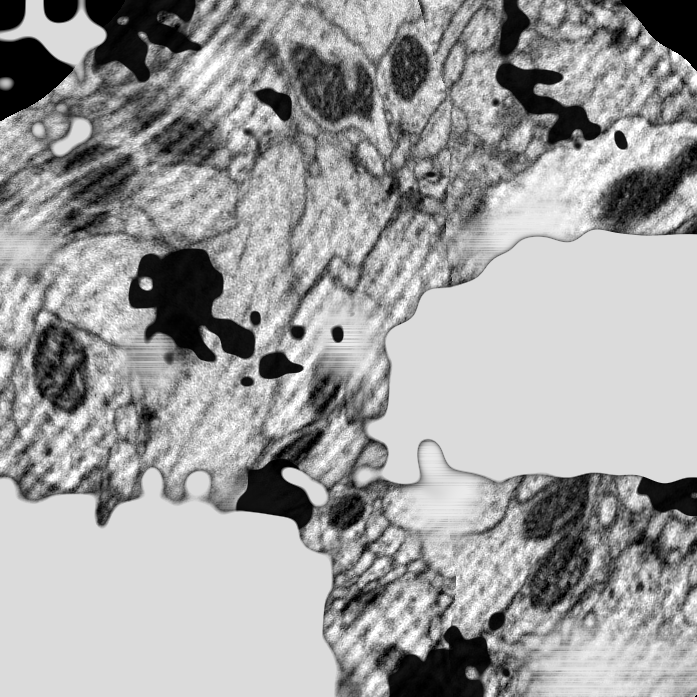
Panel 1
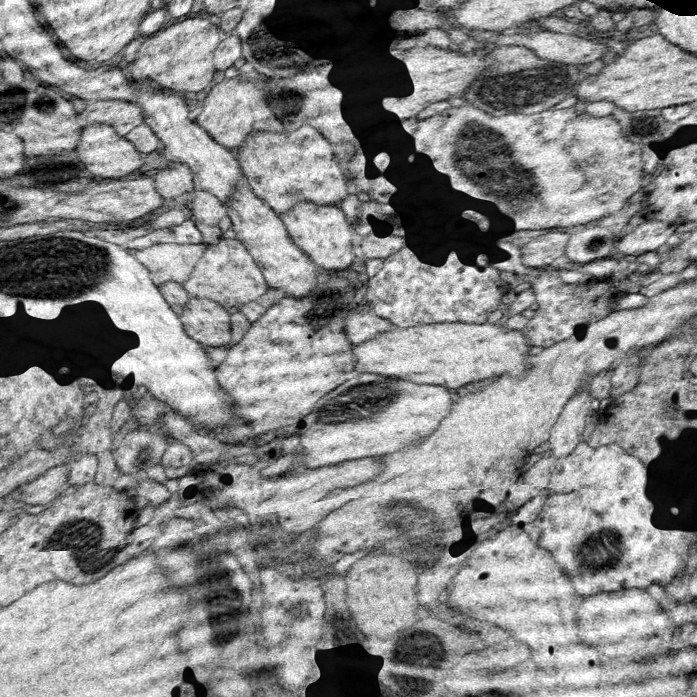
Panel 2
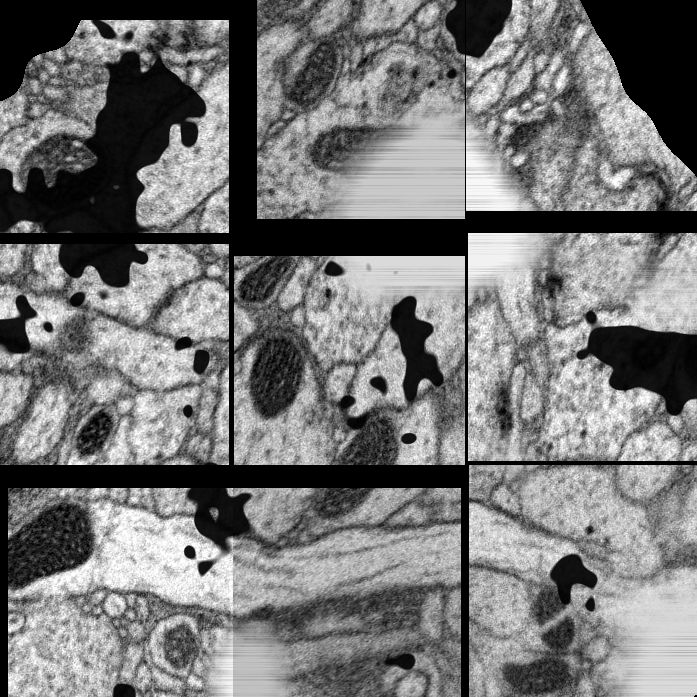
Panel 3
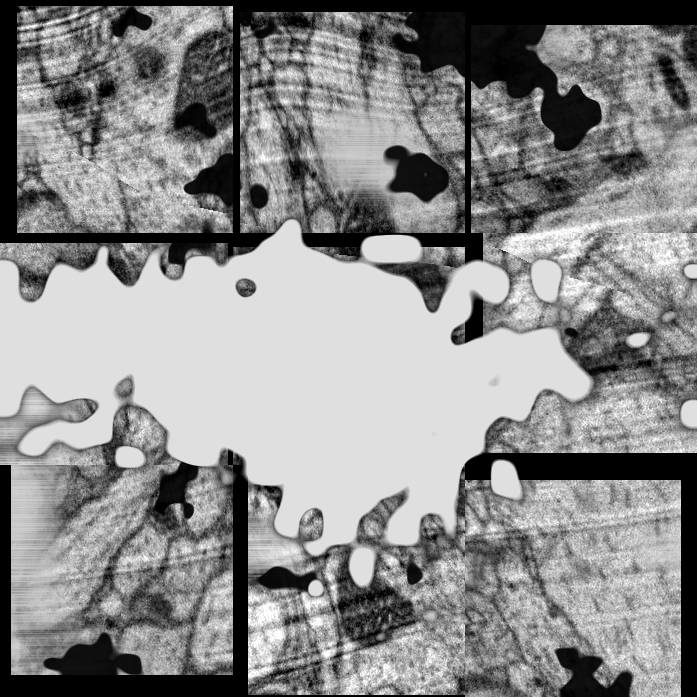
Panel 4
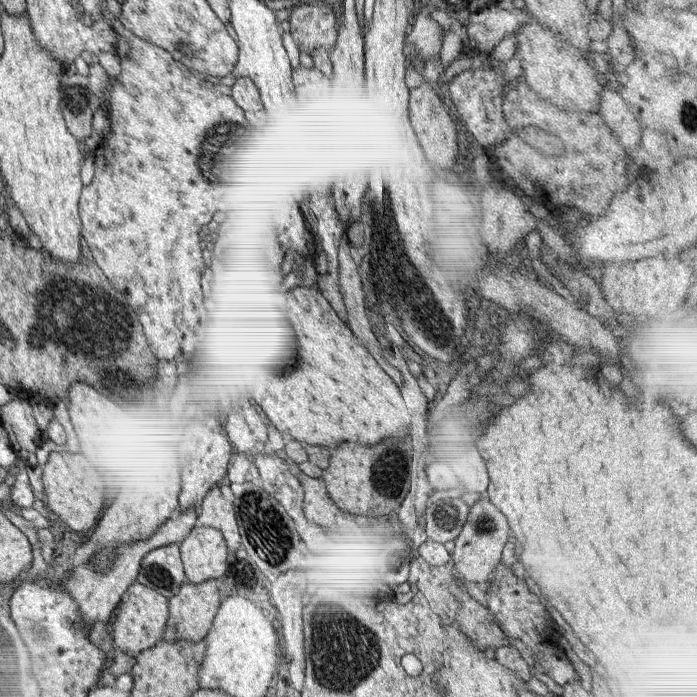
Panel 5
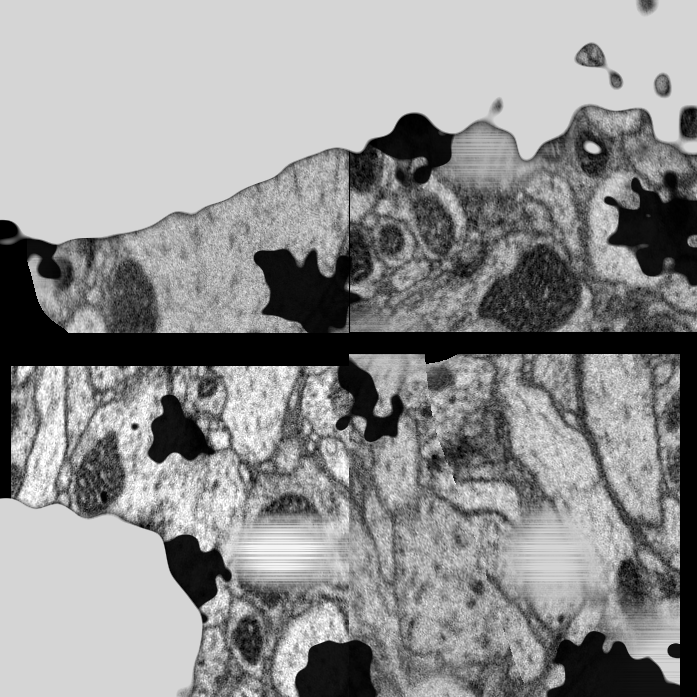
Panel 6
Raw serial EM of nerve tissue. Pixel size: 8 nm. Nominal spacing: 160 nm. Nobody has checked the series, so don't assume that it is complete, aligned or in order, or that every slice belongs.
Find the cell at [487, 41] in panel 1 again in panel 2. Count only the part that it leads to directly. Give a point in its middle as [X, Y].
[46, 489]

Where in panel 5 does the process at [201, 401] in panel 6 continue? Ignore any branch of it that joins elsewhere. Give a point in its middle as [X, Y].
[80, 95]

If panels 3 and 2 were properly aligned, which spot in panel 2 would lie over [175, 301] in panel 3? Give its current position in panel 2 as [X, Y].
[286, 206]

